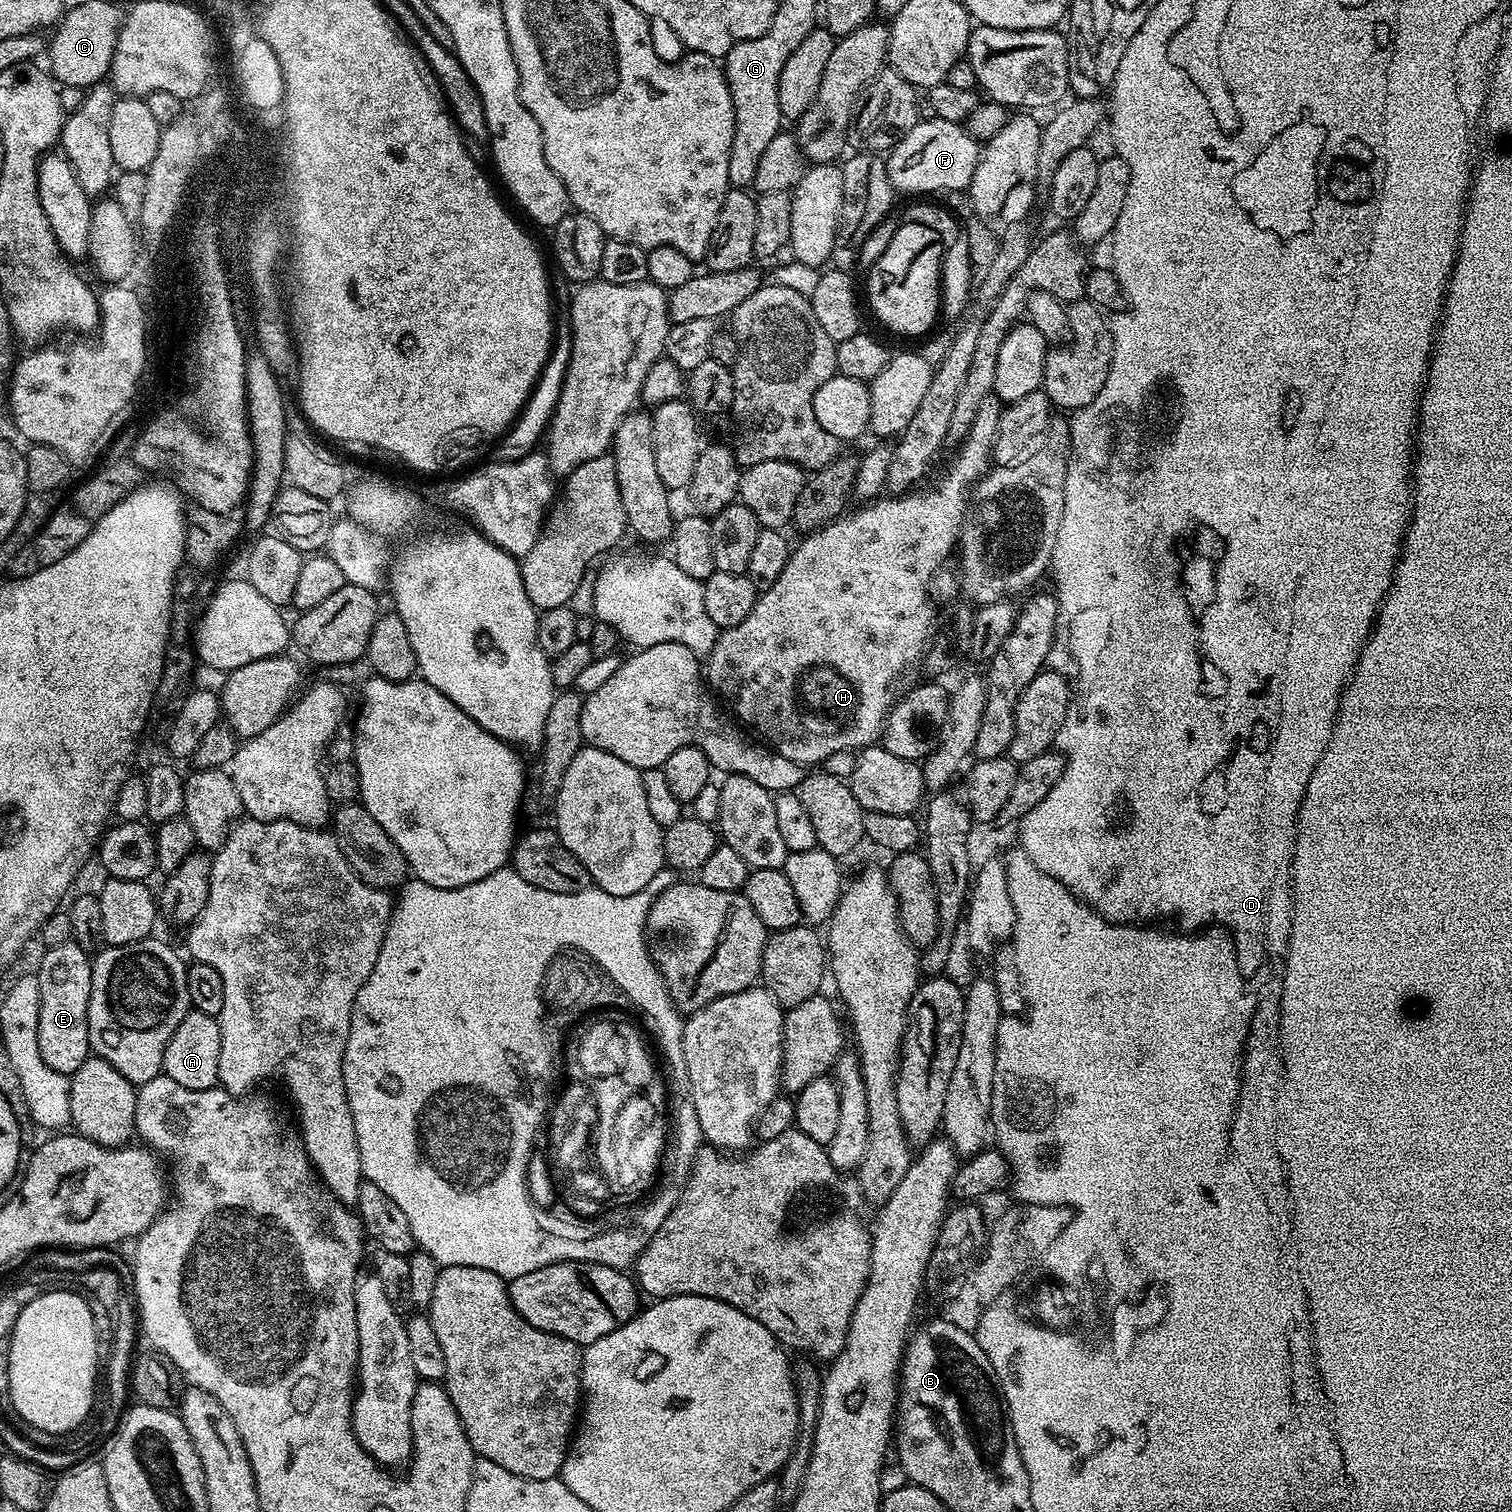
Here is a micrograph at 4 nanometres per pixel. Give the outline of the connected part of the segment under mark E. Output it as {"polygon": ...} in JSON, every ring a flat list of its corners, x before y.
{"polygon":[[80,942,63,944,47,949,40,957,37,968,38,1022,36,1041,40,1043,42,1058,58,1074,71,1077,73,1072,86,1062,90,1055,88,1046,88,1007,92,985,92,960,84,953,85,945]]}

